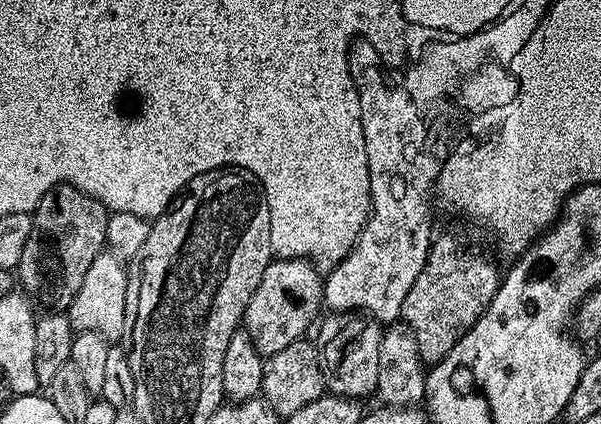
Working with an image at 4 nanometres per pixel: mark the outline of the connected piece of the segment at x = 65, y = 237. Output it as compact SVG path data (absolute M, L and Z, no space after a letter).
M57 184L41 199L35 208L29 243L25 243L25 251L21 251L17 270L22 292L40 310L70 309L93 259L97 259L107 245L108 216L109 210L100 201L72 185Z

